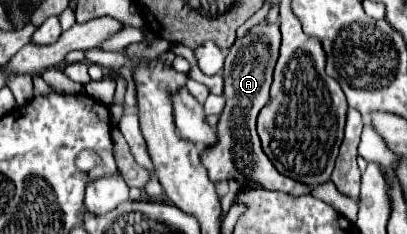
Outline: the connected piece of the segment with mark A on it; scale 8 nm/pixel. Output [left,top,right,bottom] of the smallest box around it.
[202,23,310,195]

